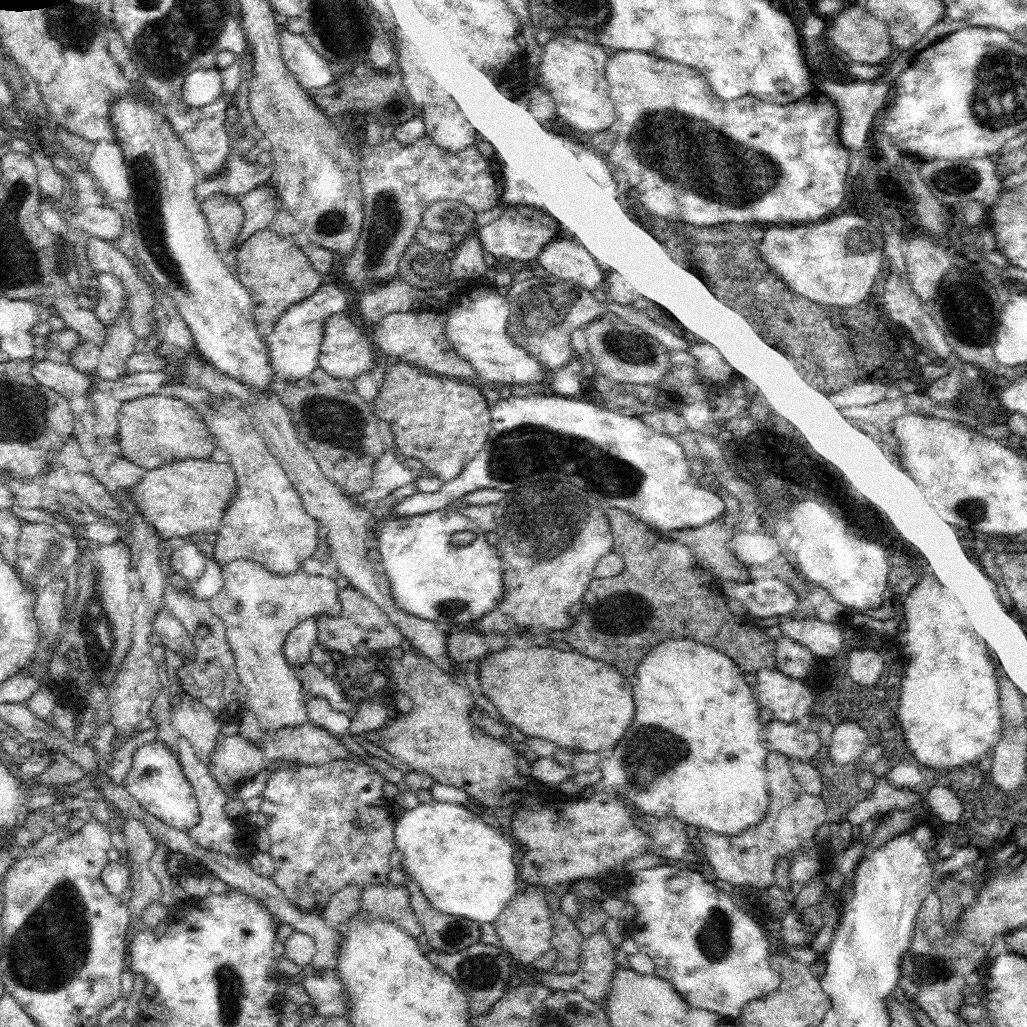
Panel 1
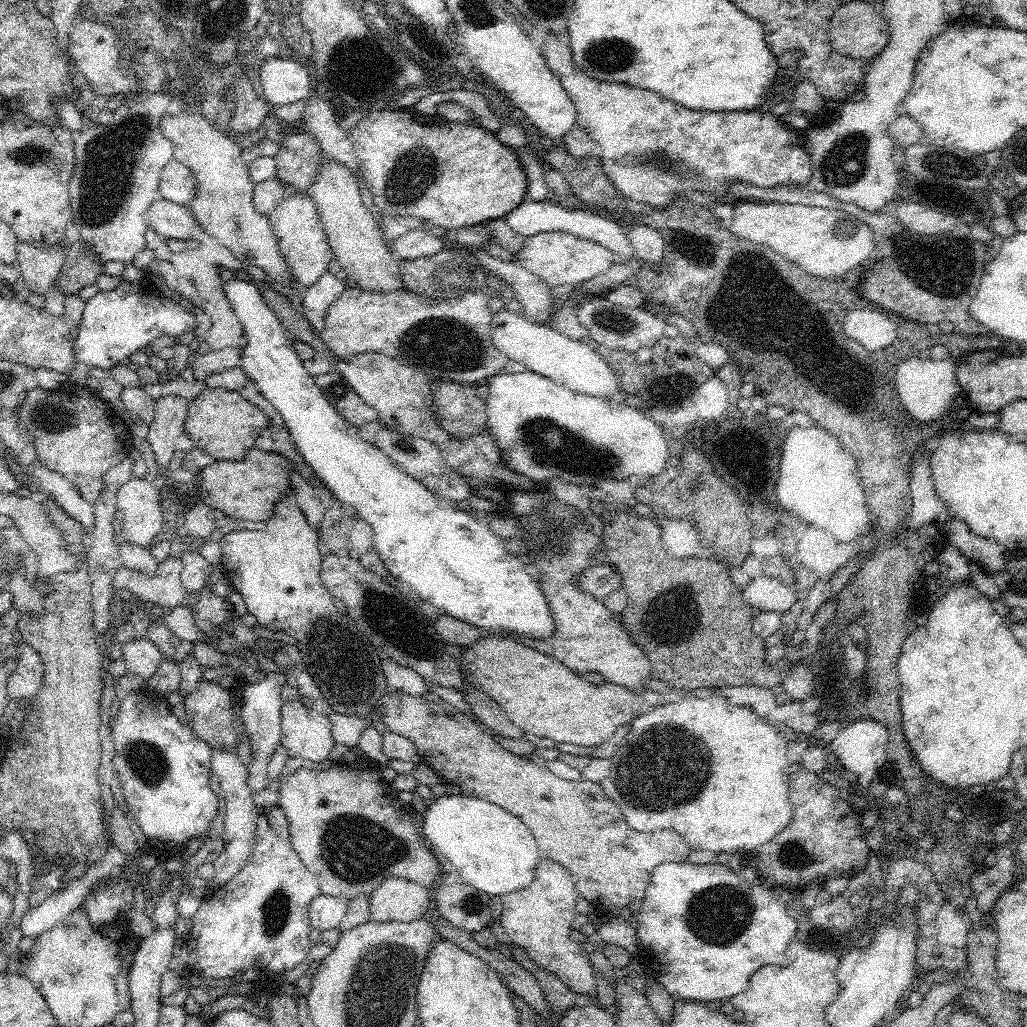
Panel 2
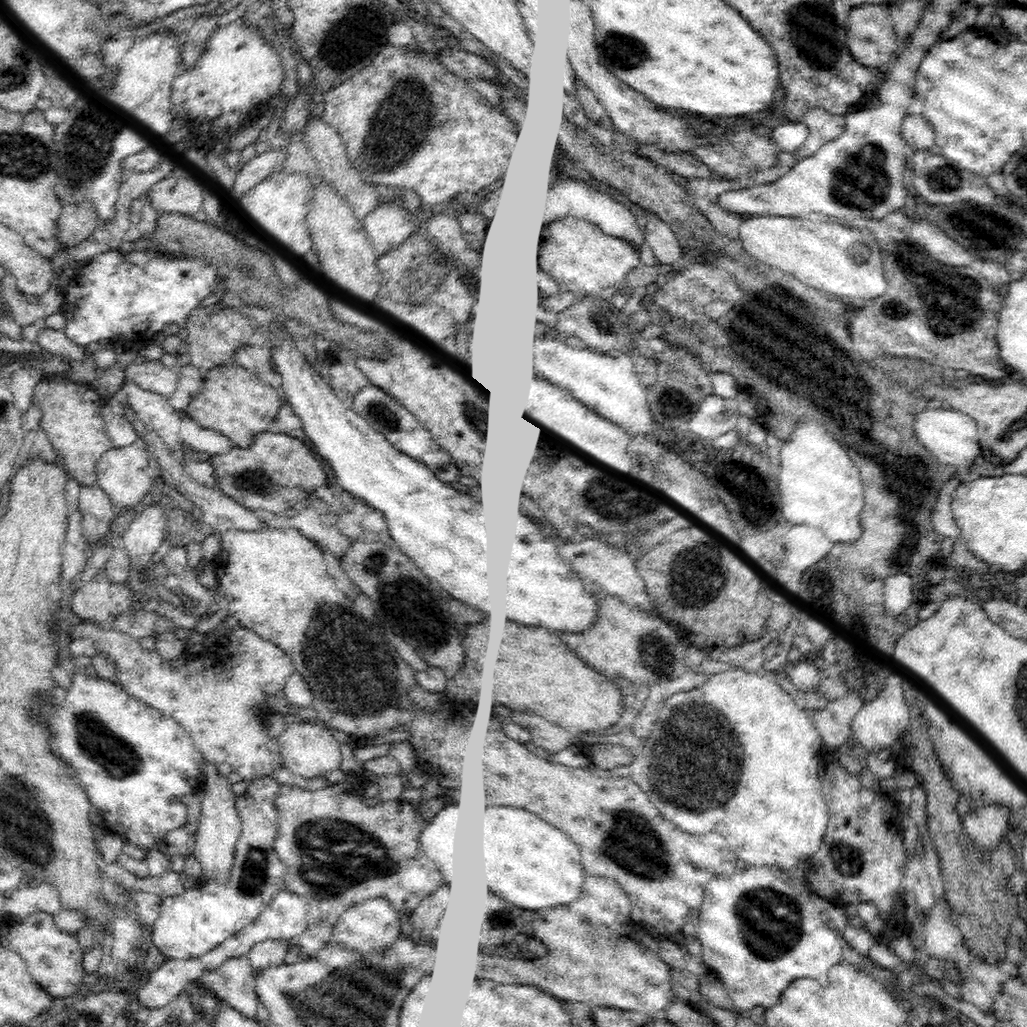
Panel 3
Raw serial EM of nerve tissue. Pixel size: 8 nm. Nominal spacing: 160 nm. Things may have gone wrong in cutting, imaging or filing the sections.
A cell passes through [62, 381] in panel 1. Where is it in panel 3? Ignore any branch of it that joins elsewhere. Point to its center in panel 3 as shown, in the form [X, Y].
[154, 410]

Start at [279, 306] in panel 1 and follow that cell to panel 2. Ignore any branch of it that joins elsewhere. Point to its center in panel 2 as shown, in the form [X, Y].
[297, 223]

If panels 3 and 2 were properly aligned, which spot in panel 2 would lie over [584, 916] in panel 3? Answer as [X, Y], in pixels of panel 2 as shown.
[541, 910]

